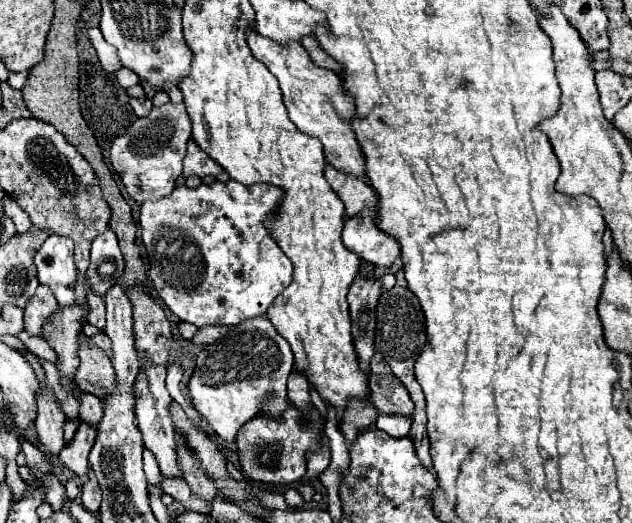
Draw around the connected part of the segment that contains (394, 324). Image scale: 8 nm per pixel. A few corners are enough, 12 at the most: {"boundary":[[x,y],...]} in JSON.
{"boundary":[[403,270],[377,304],[375,350],[415,404],[409,438],[431,470],[425,398],[415,362],[427,330]]}

